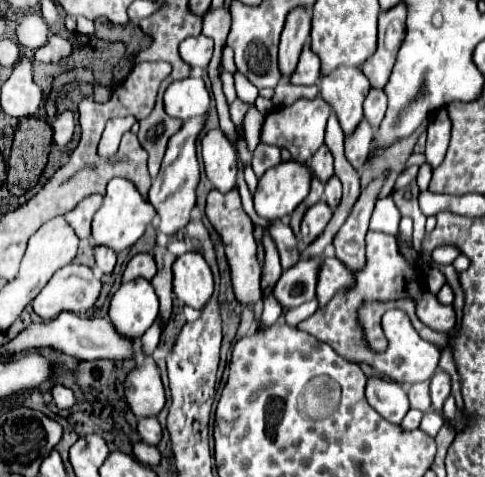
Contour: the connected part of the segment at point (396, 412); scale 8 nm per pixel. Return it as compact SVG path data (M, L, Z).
M371 375L367 379L365 395L367 395L369 405L389 423L399 425L401 419L405 417L405 413L409 411L407 393L395 381L387 381L387 379L381 379L377 375Z

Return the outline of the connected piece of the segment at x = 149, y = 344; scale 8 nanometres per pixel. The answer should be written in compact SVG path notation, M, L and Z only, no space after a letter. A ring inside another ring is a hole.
M157 321L141 337L143 355L139 363L133 367L133 371L125 377L125 383L123 383L125 401L137 419L155 417L165 405L165 393L163 393L161 377L159 377L159 367L155 365L151 357L151 351L159 343L159 335L161 335L161 325Z

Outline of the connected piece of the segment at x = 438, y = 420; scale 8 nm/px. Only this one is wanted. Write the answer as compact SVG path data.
M427 411L423 415L423 419L421 419L421 425L419 425L419 429L423 433L427 433L429 437L435 437L441 427L443 427L443 417L439 413L435 413L435 411Z

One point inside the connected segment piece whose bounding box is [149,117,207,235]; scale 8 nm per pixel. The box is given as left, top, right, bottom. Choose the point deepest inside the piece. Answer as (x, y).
(172, 194)

